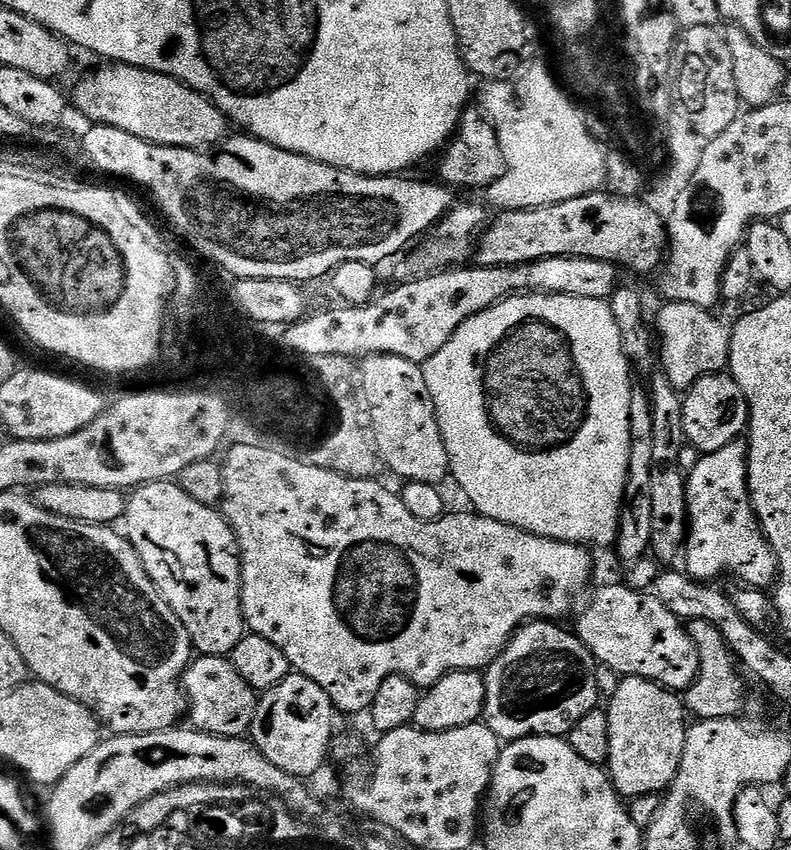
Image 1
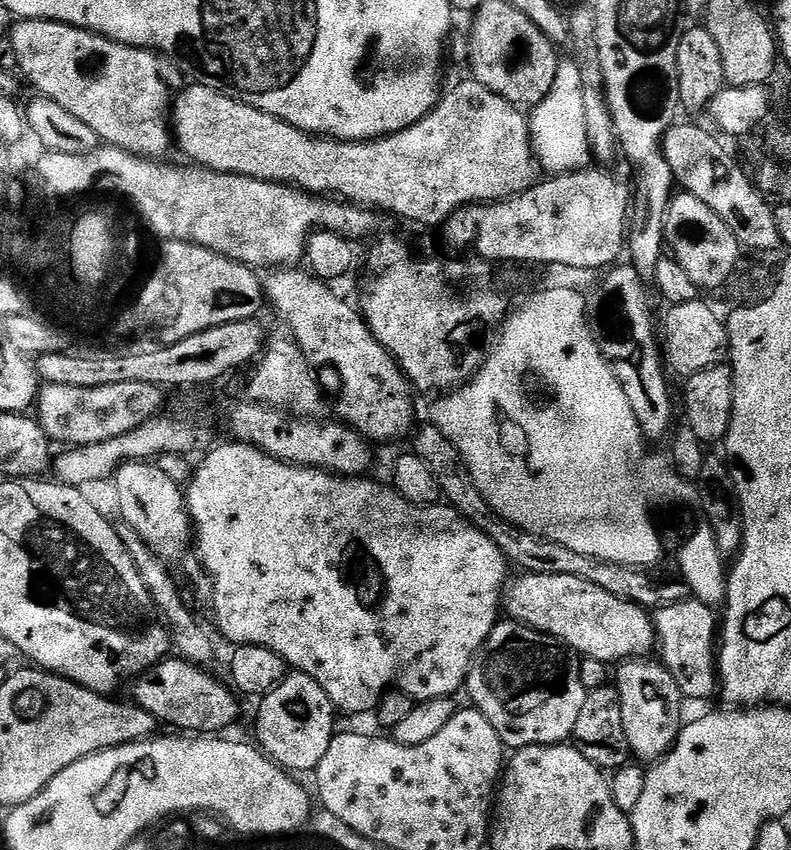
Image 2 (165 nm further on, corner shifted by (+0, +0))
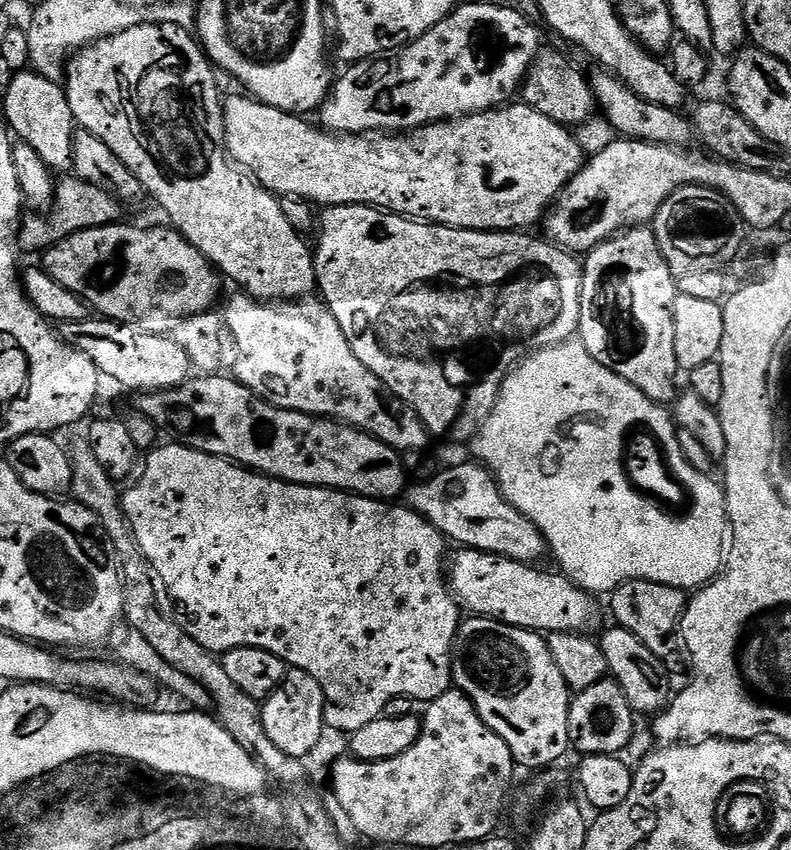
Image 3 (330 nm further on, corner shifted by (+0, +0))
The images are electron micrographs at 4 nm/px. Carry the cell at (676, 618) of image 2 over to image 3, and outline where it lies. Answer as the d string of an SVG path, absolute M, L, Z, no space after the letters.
M628 580L613 590L610 594L610 600L612 600L612 616L616 619L613 621L619 627L630 630L630 634L634 634L634 638L642 641L646 650L650 650L655 656L667 657L667 652L672 648L672 639L674 641L677 639L680 619L684 616L686 593L674 584L659 584L649 580Z

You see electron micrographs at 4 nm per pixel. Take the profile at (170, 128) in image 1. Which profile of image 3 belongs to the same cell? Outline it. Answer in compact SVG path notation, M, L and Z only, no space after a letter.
M247 94L232 96L223 101L224 105L224 136L228 140L228 155L236 159L236 163L251 174L267 192L277 198L295 196L313 206L350 206L361 204L367 208L379 208L386 212L395 212L398 216L407 216L409 220L419 220L425 224L441 224L447 228L465 228L475 232L506 232L509 230L528 230L531 224L539 225L546 213L555 204L560 191L570 183L586 163L586 153L580 141L572 136L567 127L550 118L546 114L538 114L528 104L509 102L499 108L487 108L484 112L473 112L471 116L457 116L455 120L440 120L436 124L427 124L421 128L413 128L407 134L333 134L327 130L317 130L307 124L307 119L291 112L283 112L274 106L264 104Z

